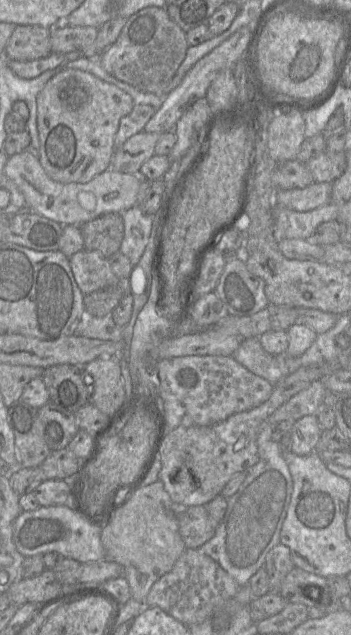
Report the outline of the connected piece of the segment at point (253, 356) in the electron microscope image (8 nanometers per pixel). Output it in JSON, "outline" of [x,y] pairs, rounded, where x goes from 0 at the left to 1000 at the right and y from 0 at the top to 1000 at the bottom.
{"outline":[[[735,532],[692,534],[661,562],[778,608],[826,586],[826,565],[812,559],[766,557],[746,548]]]}

